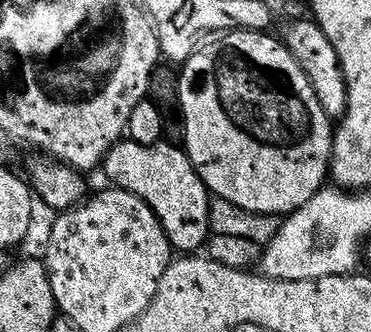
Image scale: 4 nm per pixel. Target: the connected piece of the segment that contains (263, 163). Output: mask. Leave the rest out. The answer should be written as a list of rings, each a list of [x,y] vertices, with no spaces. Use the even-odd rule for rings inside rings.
[[[228,30],[201,43],[196,51],[183,61],[182,67],[179,69],[178,112],[184,115],[182,147],[212,196],[226,198],[226,202],[234,202],[234,206],[242,206],[246,210],[287,214],[293,212],[298,206],[302,206],[302,202],[310,199],[325,183],[332,159],[334,124],[326,114],[326,110],[322,110],[322,102],[318,102],[318,94],[314,94],[314,86],[310,86],[302,66],[298,66],[298,62],[294,62],[294,54],[290,54],[290,50],[286,50],[283,39],[276,37],[275,40],[274,37],[267,36],[268,34],[264,30]]]

